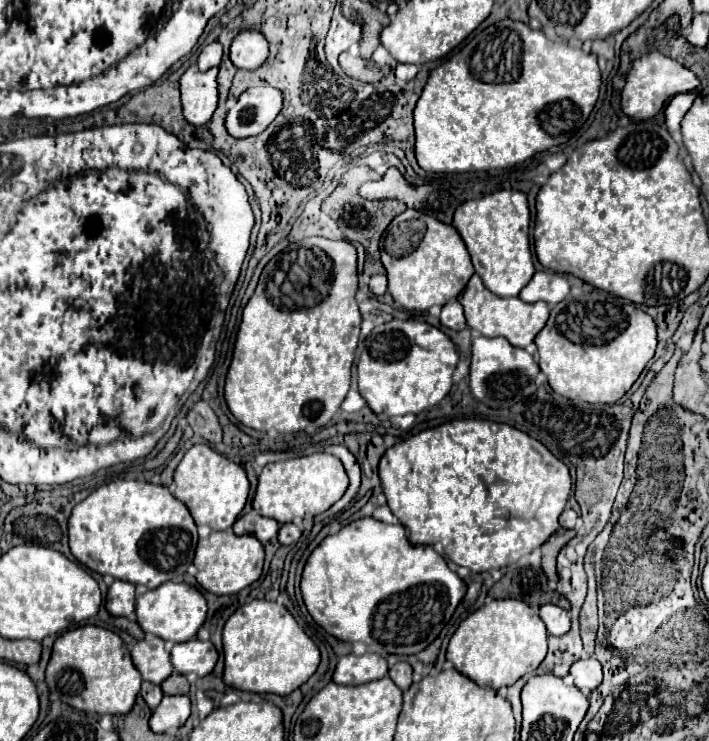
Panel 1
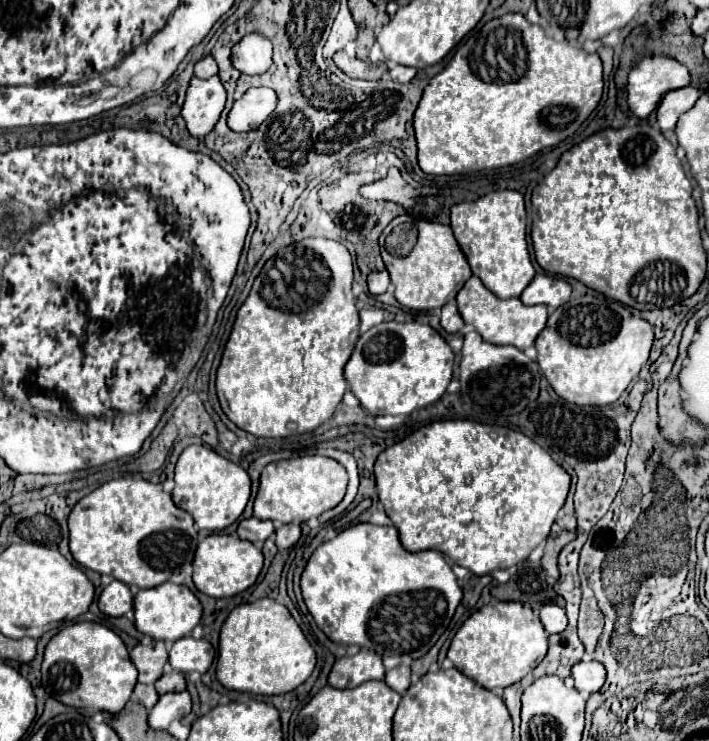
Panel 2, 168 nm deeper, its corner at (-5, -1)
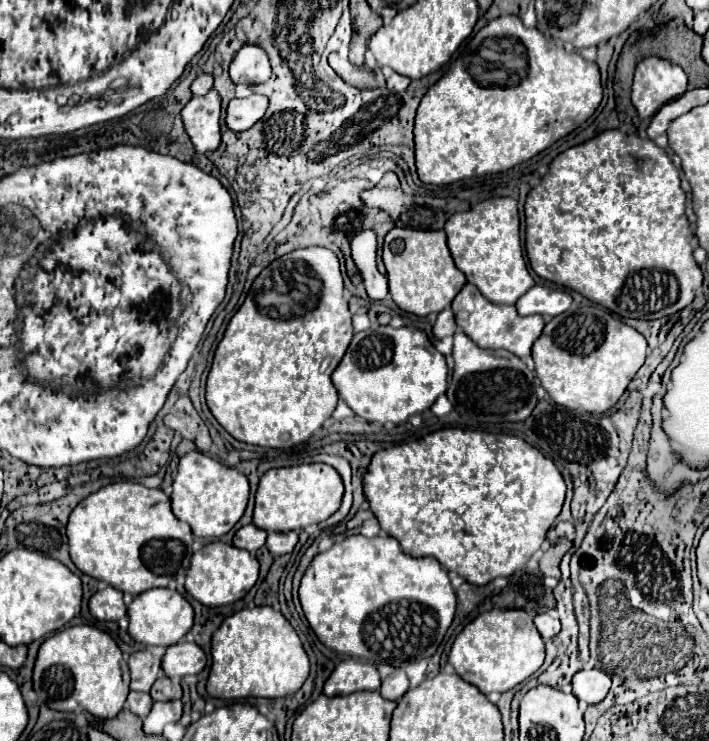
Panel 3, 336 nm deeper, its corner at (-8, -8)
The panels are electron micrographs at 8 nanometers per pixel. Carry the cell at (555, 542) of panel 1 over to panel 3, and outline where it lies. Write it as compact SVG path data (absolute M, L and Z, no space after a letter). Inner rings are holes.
M560 538L556 544L552 544L544 554L542 554L542 558L540 558L540 570L542 570L542 574L544 576L552 576L552 578L560 578L560 568L558 568L558 564L560 564L560 560L562 560L562 556L570 550L570 546L572 546L572 542L568 542L566 538Z

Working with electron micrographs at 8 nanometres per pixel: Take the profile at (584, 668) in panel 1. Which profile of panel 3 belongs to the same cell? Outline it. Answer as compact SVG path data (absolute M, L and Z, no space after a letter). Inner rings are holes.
M580 670L572 678L574 696L584 704L598 704L610 690L610 676L602 670Z

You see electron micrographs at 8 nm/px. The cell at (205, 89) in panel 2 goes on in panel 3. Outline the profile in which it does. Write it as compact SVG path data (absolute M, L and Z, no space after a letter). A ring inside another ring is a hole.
M210 90L206 96L194 96L182 108L182 122L196 152L204 154L220 146L220 96Z

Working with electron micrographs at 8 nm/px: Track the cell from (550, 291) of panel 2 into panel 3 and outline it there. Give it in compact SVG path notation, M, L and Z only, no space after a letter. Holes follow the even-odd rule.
M536 284L516 302L516 310L520 316L530 316L530 314L558 316L558 314L566 312L570 308L570 304L572 304L570 294Z

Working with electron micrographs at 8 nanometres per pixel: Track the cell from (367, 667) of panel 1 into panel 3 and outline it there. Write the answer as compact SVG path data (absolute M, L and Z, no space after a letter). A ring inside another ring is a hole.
M346 660L340 662L328 676L322 694L346 696L358 690L378 690L378 688L380 688L380 674L374 666L356 660Z

